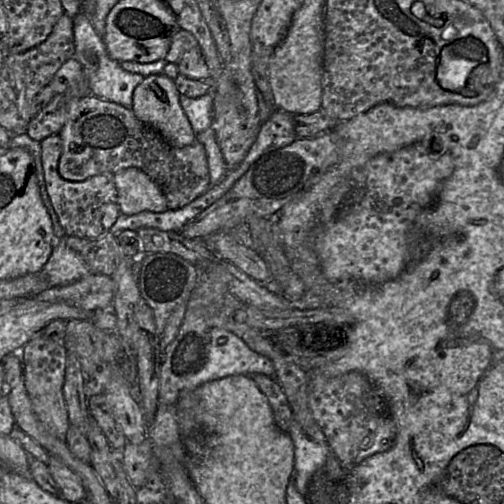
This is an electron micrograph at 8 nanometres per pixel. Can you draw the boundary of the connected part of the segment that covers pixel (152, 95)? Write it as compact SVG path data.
M163 74L145 77L144 82L133 93L132 110L135 116L158 131L168 144L176 148L189 146L197 140L197 135L180 104L180 96L175 81Z

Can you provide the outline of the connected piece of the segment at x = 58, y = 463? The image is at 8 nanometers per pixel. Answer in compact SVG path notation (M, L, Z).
M50 455L48 467L63 497L67 501L77 503L86 499L87 490L84 483L79 474L72 468L54 455Z

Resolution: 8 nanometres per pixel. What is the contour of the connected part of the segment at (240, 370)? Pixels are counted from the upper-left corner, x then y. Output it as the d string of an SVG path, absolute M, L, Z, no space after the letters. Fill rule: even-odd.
M211 327L210 335L210 344L204 364L198 371L194 372L185 380L184 388L181 392L193 391L208 381L214 381L232 375L261 373L275 378L276 372L272 361L268 357L252 350L245 341L235 333L223 327Z

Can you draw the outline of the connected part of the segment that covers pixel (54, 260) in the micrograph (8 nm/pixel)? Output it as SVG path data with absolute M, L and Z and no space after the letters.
M61 240L55 241L53 252L42 272L49 275L51 286L67 285L91 273L84 260Z

